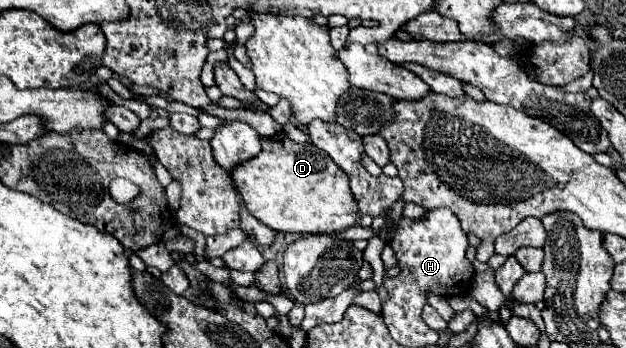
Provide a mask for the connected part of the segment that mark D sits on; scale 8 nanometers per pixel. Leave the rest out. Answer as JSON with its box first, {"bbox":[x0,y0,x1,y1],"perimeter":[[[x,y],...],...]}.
{"bbox":[231,132,357,234],"perimeter":[[[279,132],[275,142],[263,142],[257,158],[241,162],[231,174],[241,204],[265,226],[287,234],[341,232],[357,222],[357,204],[345,172],[311,142],[297,144]]]}

